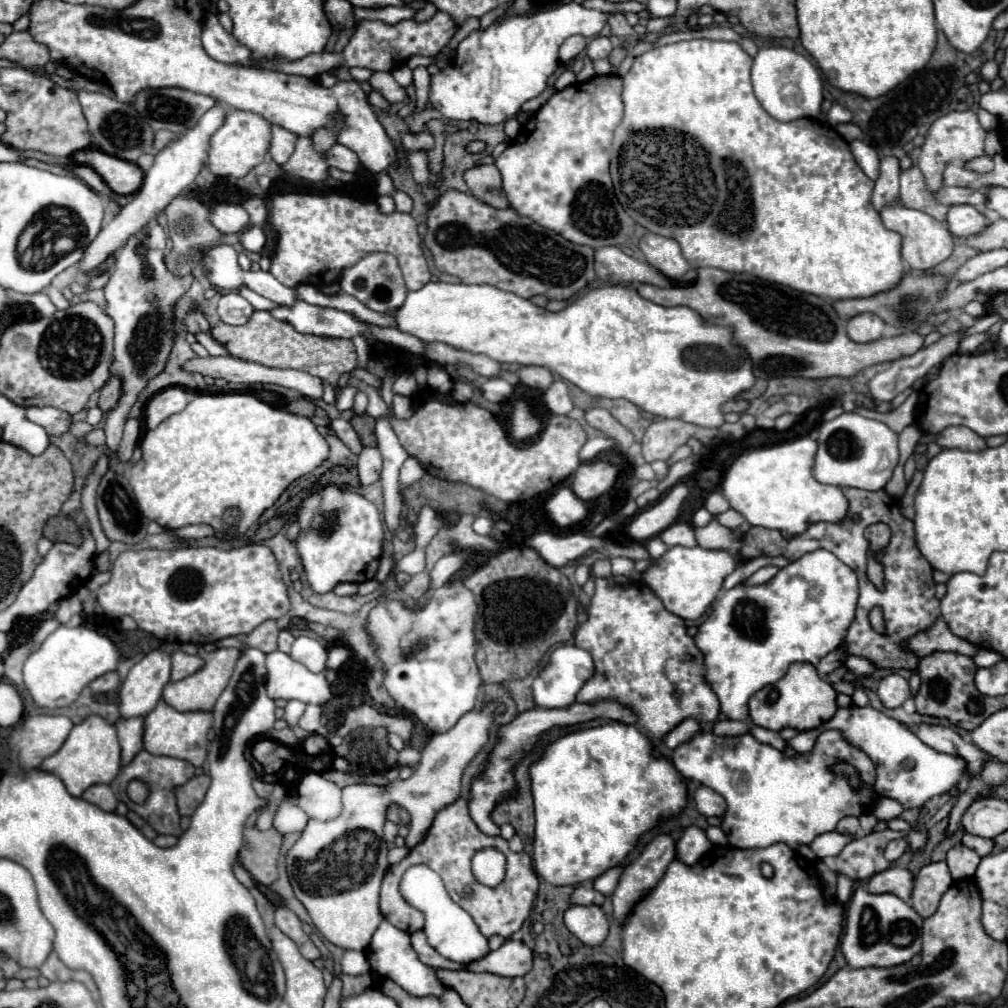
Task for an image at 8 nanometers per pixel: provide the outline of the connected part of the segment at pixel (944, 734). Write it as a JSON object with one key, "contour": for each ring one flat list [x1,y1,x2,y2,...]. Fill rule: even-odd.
{"contour":[[914,726,914,734,924,744,934,748,936,752,958,756,958,758,966,760,968,762,966,764,966,774,970,778,980,776,980,772,984,770,984,764,988,760,992,760,992,756,988,756,986,752,978,750,974,744,964,742,952,728,944,728,944,726]]}

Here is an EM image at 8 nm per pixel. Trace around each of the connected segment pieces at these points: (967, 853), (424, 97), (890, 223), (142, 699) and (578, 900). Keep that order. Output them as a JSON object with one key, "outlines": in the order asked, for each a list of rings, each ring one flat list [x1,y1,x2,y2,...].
{"outlines":[[[958,844,948,852,946,864,948,864,954,880,964,880,964,878,972,878,976,874,976,868,980,864,980,856,974,850]],[[426,68,414,70,414,88,416,88,416,110,424,110,430,96,430,72]],[[886,206,882,212,882,222,888,230,894,230,902,236,902,260,914,268,914,270,930,270,944,262,954,248,952,234,946,228,944,222,938,222,930,218,928,214,922,214,920,210,910,210,906,206]],[[156,648,148,652,126,676,120,686,120,716,134,718,146,716,162,696,170,680,170,652]],[[578,886,574,888,572,896,570,896,570,902,572,904,596,904,596,906,602,906,604,904,604,896,600,892,596,892,592,886]]]}

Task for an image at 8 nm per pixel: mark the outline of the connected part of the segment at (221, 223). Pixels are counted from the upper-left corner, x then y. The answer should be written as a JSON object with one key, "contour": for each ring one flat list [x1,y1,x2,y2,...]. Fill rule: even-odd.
{"contour":[[216,204,210,208,210,222,220,232,242,232,250,226,250,216,244,208,234,204]]}

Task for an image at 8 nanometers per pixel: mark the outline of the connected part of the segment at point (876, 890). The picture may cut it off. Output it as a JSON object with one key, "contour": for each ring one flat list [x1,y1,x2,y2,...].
{"contour":[[888,868,884,872,874,874,868,884,866,890,870,894,894,894,898,898,902,898,904,902,910,902,912,896,912,886,914,886,914,876,908,868]]}

